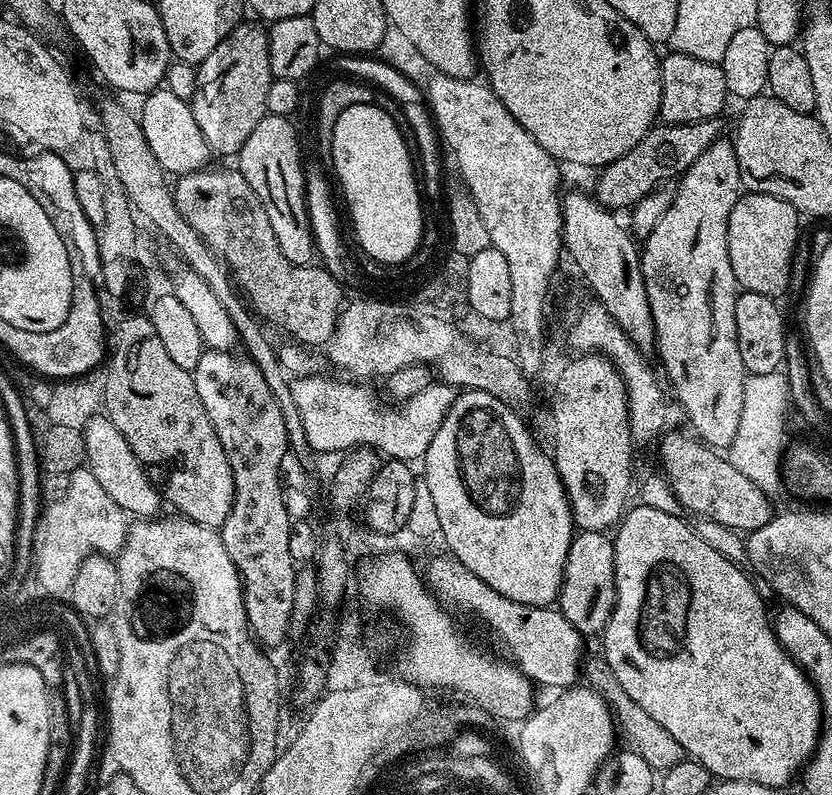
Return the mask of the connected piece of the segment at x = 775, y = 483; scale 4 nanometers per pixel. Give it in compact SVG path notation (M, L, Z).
M783 371L770 374L748 374L744 378L742 416L738 418L738 430L734 442L726 449L726 455L754 486L758 486L769 498L781 491L781 459L786 449L784 442L784 415L790 409L788 382Z

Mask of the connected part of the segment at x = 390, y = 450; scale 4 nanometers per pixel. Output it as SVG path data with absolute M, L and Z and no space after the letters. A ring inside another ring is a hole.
M316 374L301 375L299 380L291 383L292 396L298 406L307 444L313 453L334 452L343 454L357 446L367 446L376 449L390 460L419 461L430 450L430 442L434 442L434 434L438 434L438 426L442 426L444 416L450 406L456 401L457 389L443 382L430 382L426 390L418 390L414 398L406 398L395 406L391 403L380 404L380 396L367 383L353 382L348 378L330 380L326 376Z

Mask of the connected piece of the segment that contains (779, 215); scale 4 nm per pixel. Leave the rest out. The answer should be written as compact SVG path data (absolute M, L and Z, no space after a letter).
M761 192L741 195L734 210L730 210L728 253L730 266L734 266L734 278L743 291L773 298L780 298L783 292L789 291L791 262L802 235L800 220L801 213L782 198Z

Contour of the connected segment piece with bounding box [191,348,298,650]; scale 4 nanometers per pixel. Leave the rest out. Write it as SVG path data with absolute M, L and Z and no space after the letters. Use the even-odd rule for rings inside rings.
M209 348L198 358L198 366L191 374L198 398L202 398L202 406L206 406L206 414L218 434L218 442L222 442L222 450L226 450L226 462L230 462L230 470L234 474L234 506L230 506L230 514L218 530L222 546L226 546L226 554L230 554L240 575L240 584L244 587L248 629L252 631L257 644L273 650L290 636L294 586L298 575L296 560L292 557L294 521L288 516L284 501L285 485L280 484L284 457L290 452L286 423L262 371L258 370L249 355L236 350Z

